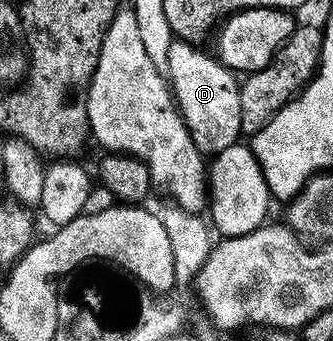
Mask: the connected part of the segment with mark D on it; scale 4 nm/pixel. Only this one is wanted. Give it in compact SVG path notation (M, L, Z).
M174 41L167 49L167 83L171 88L177 110L185 120L197 148L206 157L215 156L242 138L239 121L239 79L234 72L191 43Z

